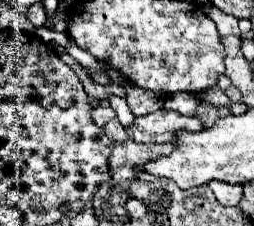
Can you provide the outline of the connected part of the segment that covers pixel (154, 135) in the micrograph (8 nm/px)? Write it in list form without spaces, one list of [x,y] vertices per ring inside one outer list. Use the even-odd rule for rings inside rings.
[[[160,109],[137,117],[129,127],[129,135],[137,143],[166,143],[174,139],[177,129],[193,129],[195,125],[201,127],[201,121],[197,117],[185,117],[175,111]]]

